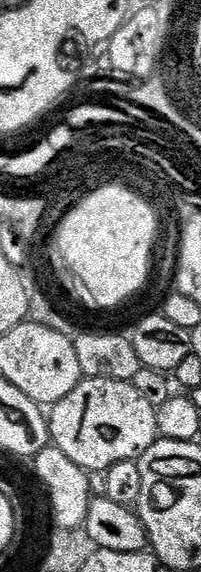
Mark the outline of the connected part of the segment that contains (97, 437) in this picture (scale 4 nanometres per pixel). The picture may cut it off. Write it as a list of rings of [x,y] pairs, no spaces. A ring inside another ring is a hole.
[[[85,377],[74,388],[74,392],[70,392],[70,396],[66,396],[51,407],[47,420],[51,445],[66,452],[66,456],[70,456],[70,460],[74,460],[74,464],[78,464],[78,468],[86,472],[93,472],[92,470],[103,472],[119,462],[133,461],[158,440],[156,407],[151,406],[138,393],[138,388],[134,388],[131,381]]]

